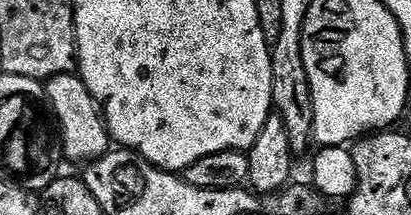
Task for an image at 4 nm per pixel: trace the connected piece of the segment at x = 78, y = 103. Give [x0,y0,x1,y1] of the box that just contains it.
[45,72,111,166]

